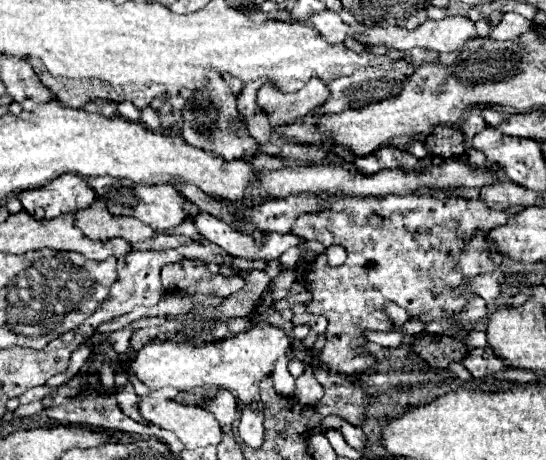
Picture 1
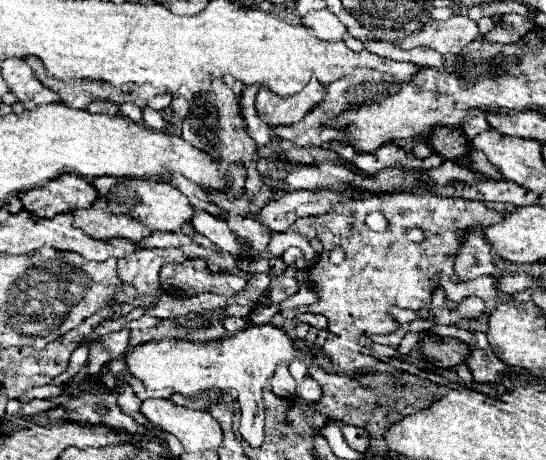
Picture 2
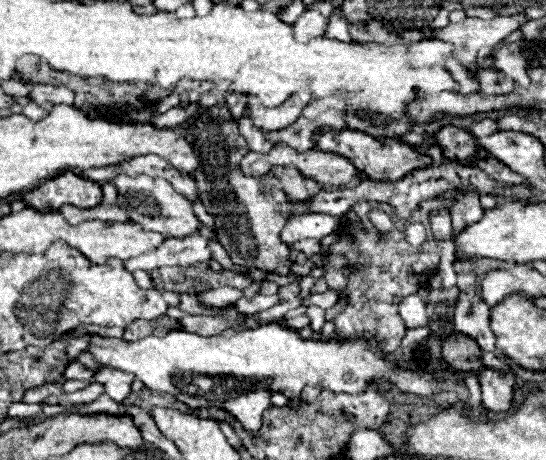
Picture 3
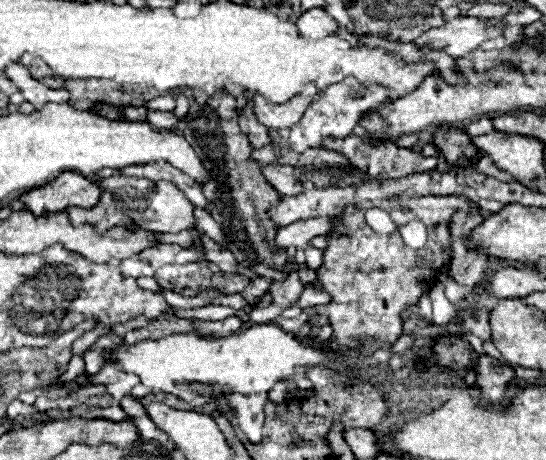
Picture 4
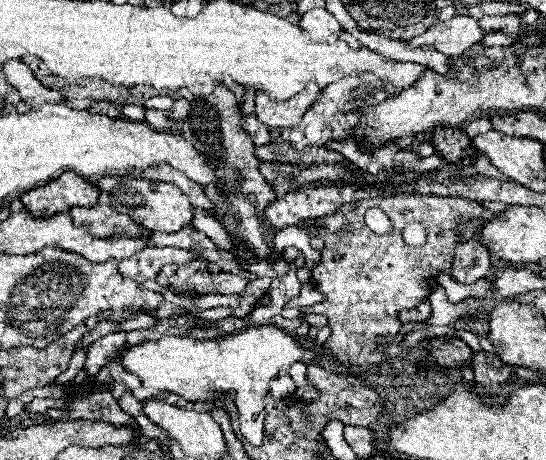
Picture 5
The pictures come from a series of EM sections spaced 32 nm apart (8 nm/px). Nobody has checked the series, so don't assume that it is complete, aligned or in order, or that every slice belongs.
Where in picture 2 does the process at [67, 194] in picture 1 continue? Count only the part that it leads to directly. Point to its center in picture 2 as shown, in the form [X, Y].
[67, 192]

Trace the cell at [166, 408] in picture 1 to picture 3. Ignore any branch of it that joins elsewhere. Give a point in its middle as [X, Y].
[203, 445]

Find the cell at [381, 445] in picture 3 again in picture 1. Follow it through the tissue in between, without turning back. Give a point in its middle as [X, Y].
[355, 437]

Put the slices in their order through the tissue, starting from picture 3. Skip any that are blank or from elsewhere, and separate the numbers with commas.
3, 4, 5, 2, 1

